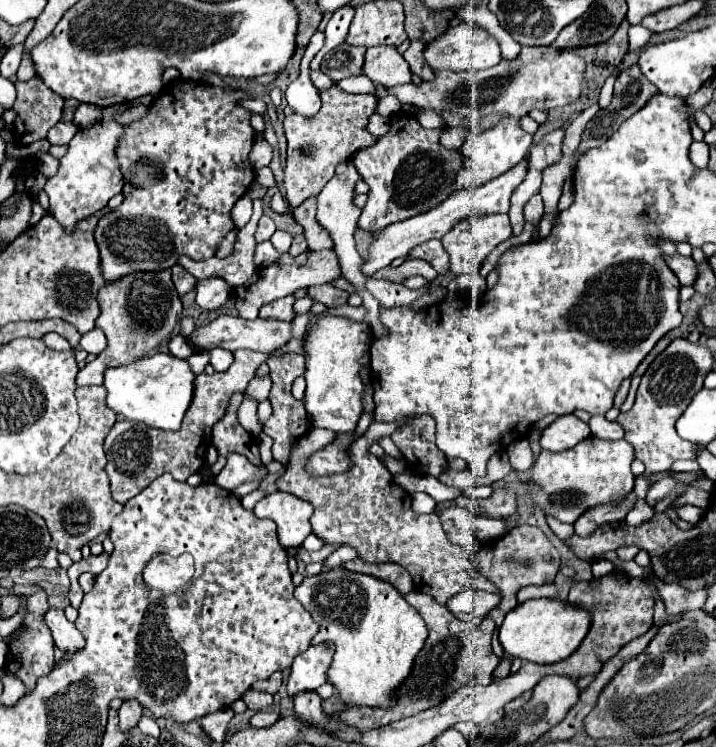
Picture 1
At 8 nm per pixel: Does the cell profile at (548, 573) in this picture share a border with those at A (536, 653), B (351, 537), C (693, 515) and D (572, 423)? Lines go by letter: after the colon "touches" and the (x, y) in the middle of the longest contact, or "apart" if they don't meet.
A: touches (510, 610)
B: touches (483, 575)
C: apart
D: apart

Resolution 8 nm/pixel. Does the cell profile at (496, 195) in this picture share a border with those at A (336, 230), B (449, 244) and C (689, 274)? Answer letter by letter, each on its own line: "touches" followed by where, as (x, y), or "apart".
A: touches (361, 270)
B: touches (470, 214)
C: apart

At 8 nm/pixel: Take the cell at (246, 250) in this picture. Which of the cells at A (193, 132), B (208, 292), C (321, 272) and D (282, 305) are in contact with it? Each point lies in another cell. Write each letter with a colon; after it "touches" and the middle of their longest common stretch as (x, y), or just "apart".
A: touches (194, 258)
B: touches (219, 278)
C: touches (247, 279)
D: apart

